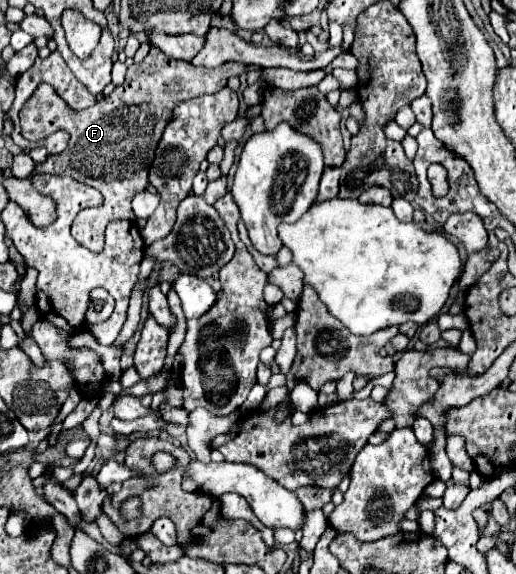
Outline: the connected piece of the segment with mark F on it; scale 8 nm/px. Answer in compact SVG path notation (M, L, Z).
M150 47L150 53L142 63L128 67L126 81L110 95L96 101L94 107L70 111L70 107L62 103L50 85L42 83L42 87L38 87L34 99L30 99L30 103L26 103L20 111L22 137L38 141L58 129L66 129L70 133L70 143L66 151L48 155L44 163L38 163L32 175L66 175L94 187L104 197L104 203L100 207L86 209L76 217L72 235L78 239L78 243L94 253L100 253L104 247L106 225L112 219L136 219L130 201L138 191L144 191L148 187L150 163L174 107L186 99L224 89L230 77L238 77L244 71L246 67L242 63L224 63L216 69L196 67L188 61L166 57L160 49Z

